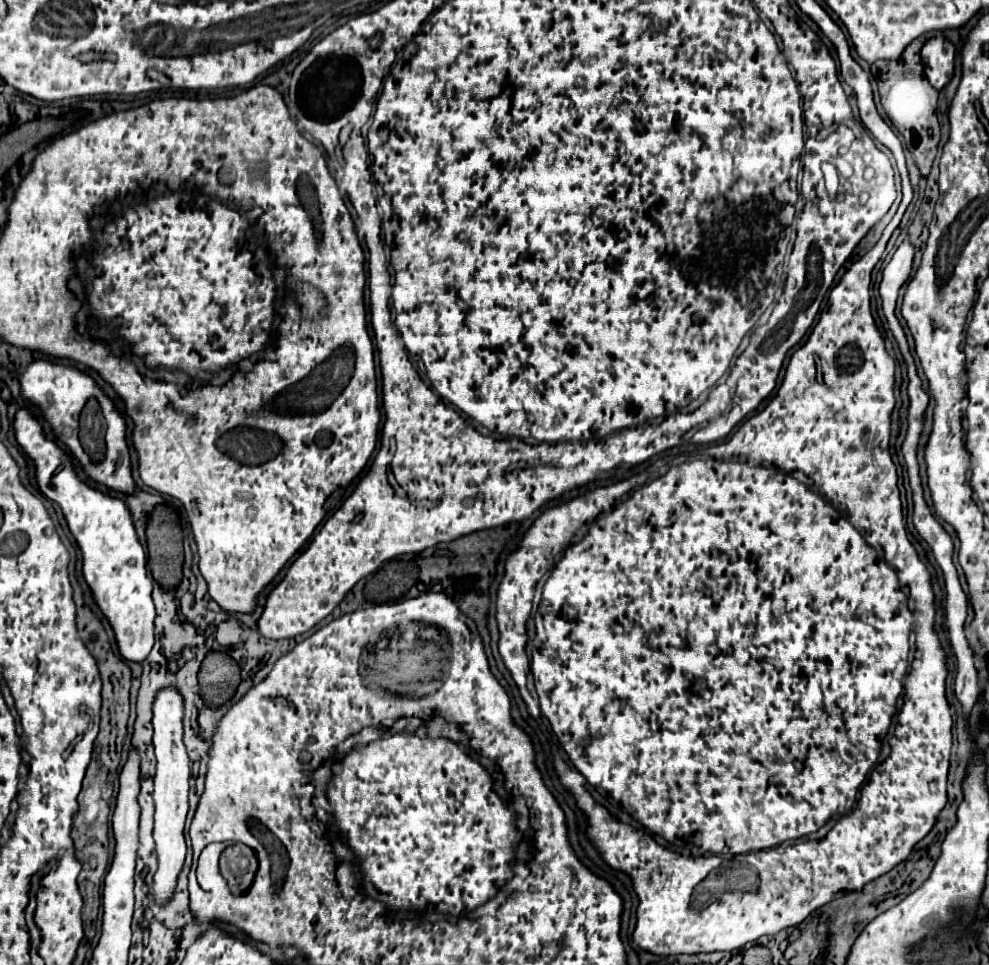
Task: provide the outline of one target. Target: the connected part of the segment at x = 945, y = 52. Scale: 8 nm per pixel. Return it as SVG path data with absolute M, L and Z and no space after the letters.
M932 37L920 55L930 85L942 91L954 77L954 45L944 37Z

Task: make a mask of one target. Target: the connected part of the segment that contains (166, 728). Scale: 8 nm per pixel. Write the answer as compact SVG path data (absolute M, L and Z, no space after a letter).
M170 685L158 689L154 703L152 703L152 725L154 725L154 749L158 759L158 769L154 777L154 841L158 853L158 871L154 875L154 901L156 905L164 907L172 901L178 875L184 867L186 857L186 843L184 843L184 821L188 813L188 781L190 781L190 759L186 753L184 737L184 699L180 691Z

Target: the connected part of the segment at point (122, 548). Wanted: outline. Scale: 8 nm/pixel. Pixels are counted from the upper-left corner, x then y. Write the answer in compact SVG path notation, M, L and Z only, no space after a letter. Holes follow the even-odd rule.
M26 407L16 413L14 427L16 441L36 463L36 479L40 491L60 505L70 533L74 535L82 551L84 579L116 633L116 643L122 657L136 663L144 661L154 645L156 613L152 603L152 579L148 575L148 559L136 537L128 505L122 499L110 493L102 493L100 489L84 483L78 477L72 462L65 457L57 443L44 435L40 421ZM62 464L66 465L64 469L60 469Z

